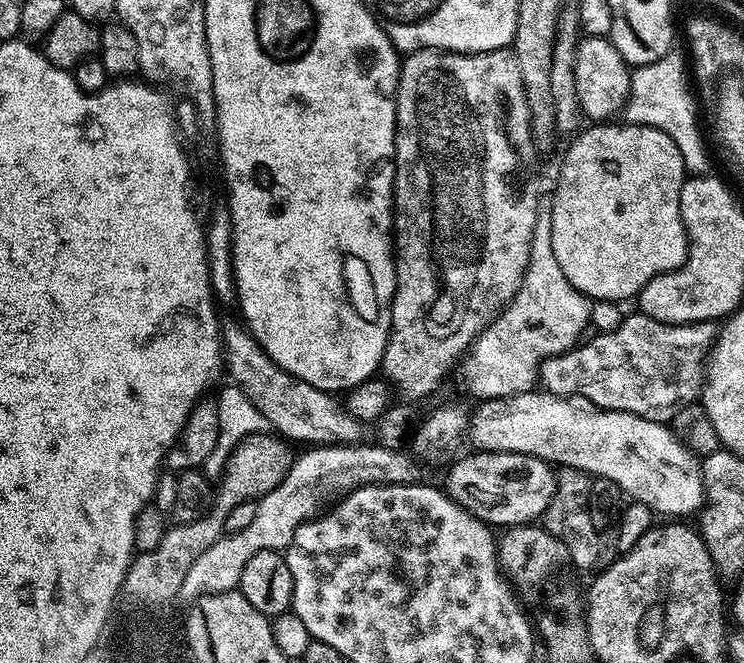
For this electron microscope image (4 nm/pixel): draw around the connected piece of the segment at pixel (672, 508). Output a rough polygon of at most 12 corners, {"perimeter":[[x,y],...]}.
{"perimeter":[[546,390],[485,400],[477,449],[614,482],[664,518],[706,503],[667,423]]}

